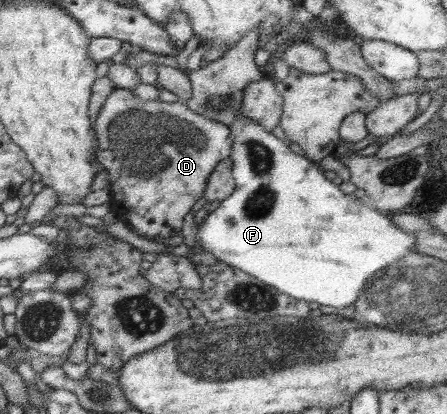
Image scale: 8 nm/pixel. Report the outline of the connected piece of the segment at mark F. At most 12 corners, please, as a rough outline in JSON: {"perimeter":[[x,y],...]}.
{"perimeter":[[241,113],[205,252],[333,308],[417,238]]}

